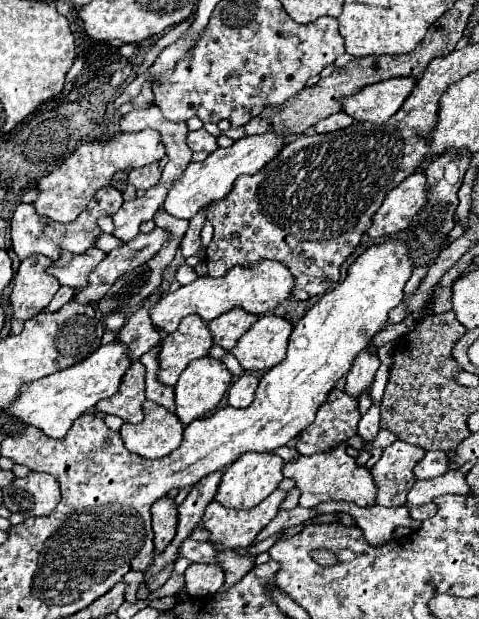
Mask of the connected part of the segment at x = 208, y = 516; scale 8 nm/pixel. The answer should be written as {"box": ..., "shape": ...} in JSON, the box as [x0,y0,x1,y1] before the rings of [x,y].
{"box":[199,488,287,550],"shape":[[[277,488],[269,498],[265,498],[263,502],[259,502],[257,506],[249,508],[249,510],[235,510],[235,508],[227,508],[223,504],[219,504],[217,500],[213,500],[203,514],[203,520],[199,526],[207,528],[213,536],[211,536],[211,544],[217,546],[217,550],[225,550],[225,548],[247,548],[253,544],[255,536],[277,516],[281,502],[287,498],[287,492]]]}

